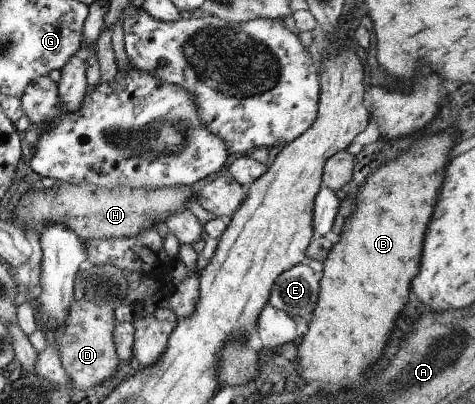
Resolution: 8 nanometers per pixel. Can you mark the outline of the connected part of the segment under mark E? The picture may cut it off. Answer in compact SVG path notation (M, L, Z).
M306 262L295 264L282 274L278 274L278 278L272 284L267 303L291 317L308 316L316 304L320 277L320 274L314 273Z

